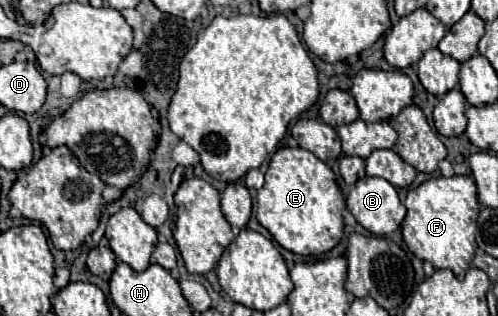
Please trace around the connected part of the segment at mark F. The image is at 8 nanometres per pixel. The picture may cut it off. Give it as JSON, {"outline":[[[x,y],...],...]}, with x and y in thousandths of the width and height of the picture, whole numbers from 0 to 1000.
{"outline":[[[944,557],[863,563],[835,601],[823,601],[811,639],[819,677],[807,703],[807,747],[835,816],[863,829],[871,848],[900,848],[920,886],[932,880],[956,797],[964,646],[956,589]]]}

